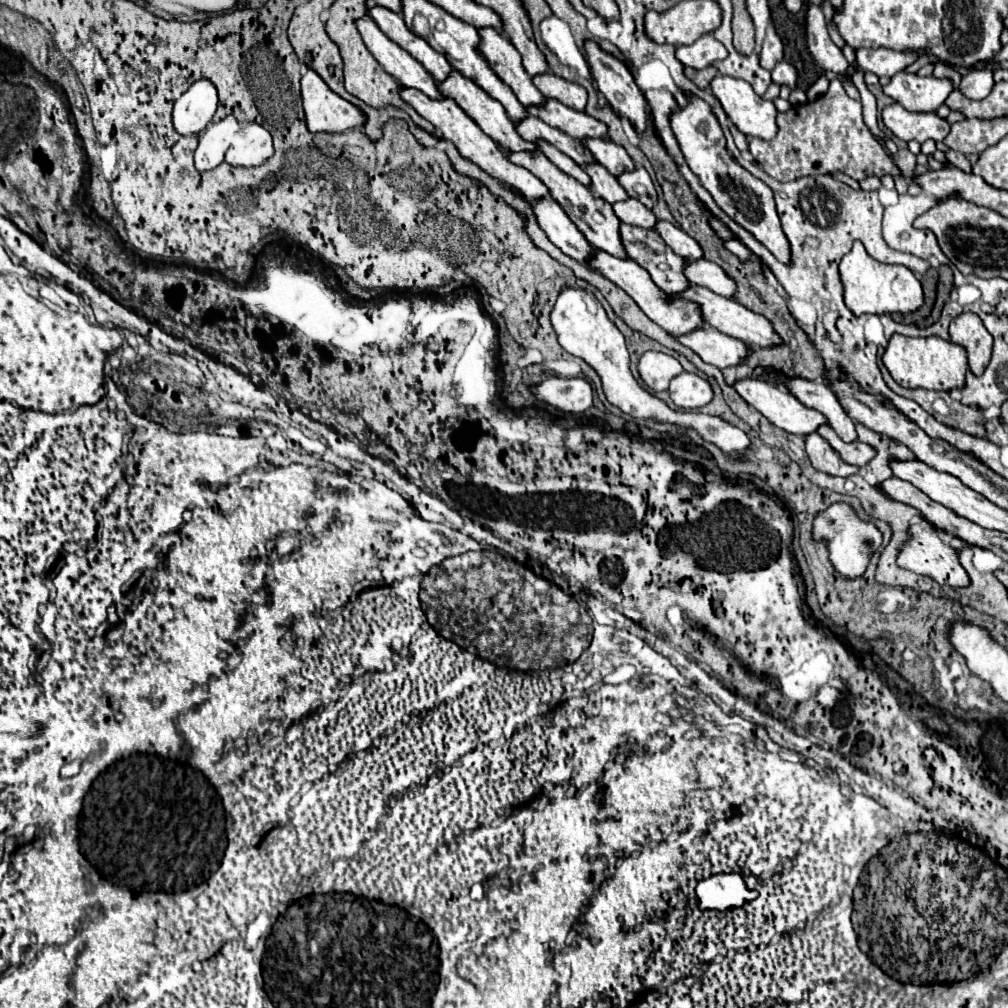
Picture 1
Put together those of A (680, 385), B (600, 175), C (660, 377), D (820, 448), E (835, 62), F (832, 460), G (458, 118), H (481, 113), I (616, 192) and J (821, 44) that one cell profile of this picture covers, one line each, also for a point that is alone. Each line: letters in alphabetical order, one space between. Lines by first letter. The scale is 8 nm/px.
A
B I
C
D F
E J
G
H

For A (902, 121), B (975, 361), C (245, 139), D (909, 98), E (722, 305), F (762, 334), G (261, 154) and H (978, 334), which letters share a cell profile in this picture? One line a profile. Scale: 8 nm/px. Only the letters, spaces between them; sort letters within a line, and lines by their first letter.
A
B H
C G
D
E F

